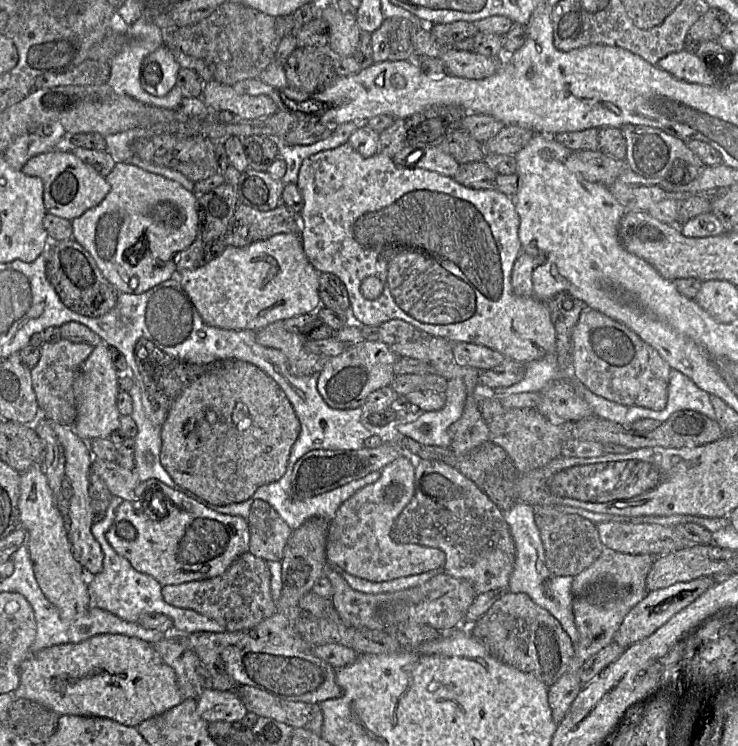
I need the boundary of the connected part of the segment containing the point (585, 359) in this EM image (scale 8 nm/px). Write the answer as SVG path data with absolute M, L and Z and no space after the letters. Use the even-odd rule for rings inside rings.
M584 310L572 332L574 379L607 400L663 410L668 399L670 366L626 325L594 310Z

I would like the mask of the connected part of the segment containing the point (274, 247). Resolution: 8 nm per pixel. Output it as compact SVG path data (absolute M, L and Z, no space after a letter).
M281 233L244 247L227 247L219 257L194 270L176 271L173 279L180 282L206 325L257 331L277 321L314 314L321 305L319 276L304 252L300 235Z

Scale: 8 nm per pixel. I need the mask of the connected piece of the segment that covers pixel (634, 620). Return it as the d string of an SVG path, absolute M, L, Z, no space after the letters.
M701 576L688 582L677 582L667 588L648 591L647 595L625 616L618 631L614 635L613 642L627 648L647 638L717 581L718 578Z

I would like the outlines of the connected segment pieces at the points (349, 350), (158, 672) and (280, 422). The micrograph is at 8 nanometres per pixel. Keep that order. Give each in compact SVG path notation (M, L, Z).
M364 339L357 344L348 345L341 354L327 358L318 378L317 390L331 408L359 408L371 393L391 384L395 378L393 367L399 358L383 341Z
M99 634L79 643L44 648L20 664L19 675L19 686L10 692L15 698L37 702L59 715L103 717L132 727L184 700L178 689L175 671L162 660L153 645L122 634Z
M241 360L209 364L215 367L188 385L170 405L161 427L160 462L176 484L211 504L225 506L248 500L260 486L284 475L301 425L283 390L255 365Z

